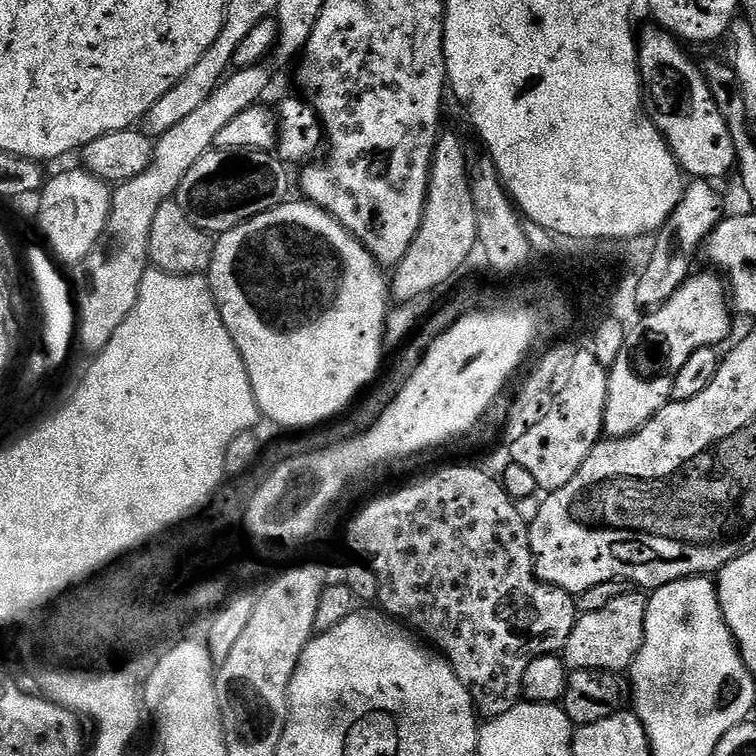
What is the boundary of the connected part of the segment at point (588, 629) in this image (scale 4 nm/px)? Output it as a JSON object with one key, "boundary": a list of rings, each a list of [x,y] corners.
{"boundary":[[[629,590],[622,598],[614,598],[602,610],[585,612],[579,617],[566,642],[562,659],[569,669],[598,670],[624,674],[631,669],[636,655],[644,649],[644,627],[648,596],[640,590]]]}

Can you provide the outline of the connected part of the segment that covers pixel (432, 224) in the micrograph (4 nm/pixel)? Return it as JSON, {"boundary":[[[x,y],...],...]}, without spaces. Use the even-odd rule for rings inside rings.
{"boundary":[[[448,130],[441,131],[432,155],[432,173],[428,183],[428,201],[410,250],[395,265],[390,276],[390,296],[396,302],[416,302],[419,296],[440,288],[478,248],[478,214],[474,214],[474,198],[470,195],[466,158],[469,149]]]}

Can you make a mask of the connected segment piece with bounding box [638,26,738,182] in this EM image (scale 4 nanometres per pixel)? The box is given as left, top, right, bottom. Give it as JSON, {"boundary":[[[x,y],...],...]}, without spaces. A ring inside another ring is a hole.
{"boundary":[[[651,26],[638,36],[640,83],[646,111],[664,135],[681,169],[689,177],[720,182],[728,171],[737,167],[734,142],[730,130],[711,96],[710,86],[701,72],[701,65],[688,57],[683,43],[671,32]]]}

